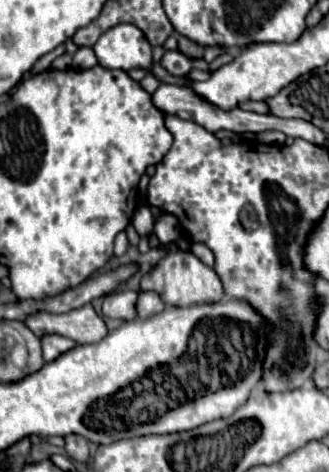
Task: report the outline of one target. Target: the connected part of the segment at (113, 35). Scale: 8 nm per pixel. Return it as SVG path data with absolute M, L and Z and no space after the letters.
M121 23L105 31L99 41L93 45L97 61L105 69L145 69L149 71L151 61L151 45L145 39L143 31L131 23Z

